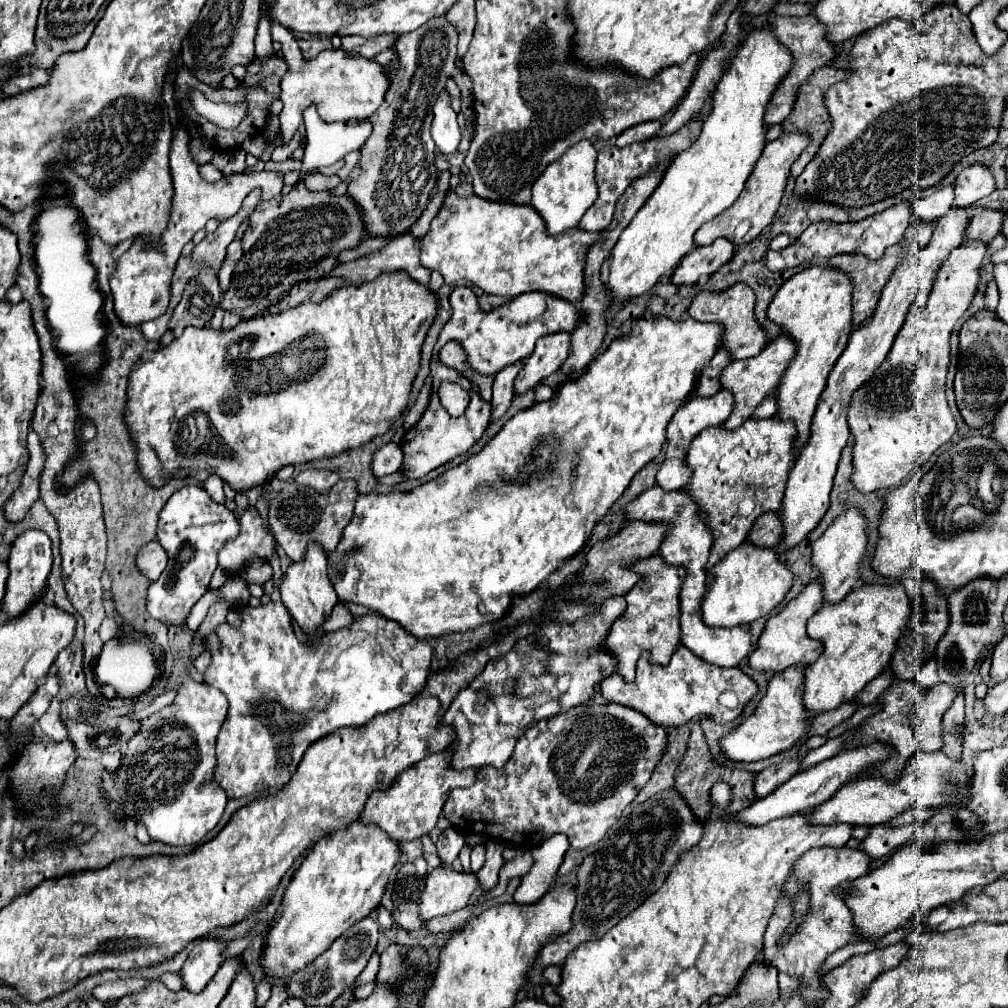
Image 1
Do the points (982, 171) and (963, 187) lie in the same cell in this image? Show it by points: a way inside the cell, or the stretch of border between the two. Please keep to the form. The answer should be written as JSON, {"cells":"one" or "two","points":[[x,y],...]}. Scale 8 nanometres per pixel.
{"cells":"one","points":[[978,177]]}

